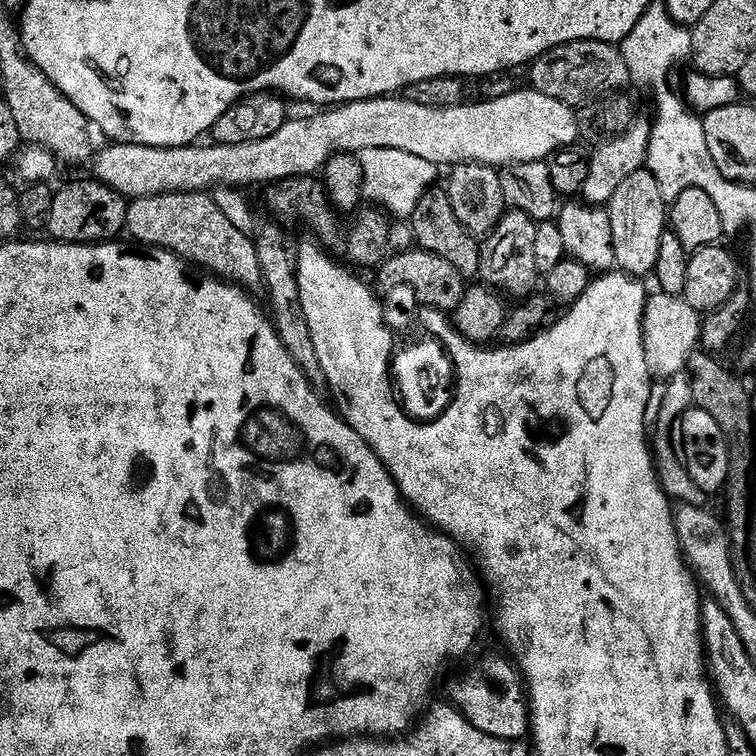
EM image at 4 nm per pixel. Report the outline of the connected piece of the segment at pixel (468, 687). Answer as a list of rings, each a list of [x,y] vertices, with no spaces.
[[[511,659],[488,660],[469,676],[452,684],[451,703],[470,722],[470,726],[490,734],[490,738],[523,741],[530,732],[530,705],[528,690],[515,663]]]

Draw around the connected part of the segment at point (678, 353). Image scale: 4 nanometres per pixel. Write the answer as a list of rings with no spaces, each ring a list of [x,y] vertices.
[[[659,290],[649,295],[644,308],[644,349],[646,366],[657,381],[667,382],[687,369],[688,359],[701,347],[701,323],[701,313],[695,312],[683,296],[671,296]]]

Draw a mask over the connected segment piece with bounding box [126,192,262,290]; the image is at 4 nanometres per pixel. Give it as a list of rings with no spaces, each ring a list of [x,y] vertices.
[[[167,192],[135,197],[128,205],[126,232],[133,236],[131,239],[137,245],[167,248],[189,265],[245,290],[261,287],[262,266],[258,262],[255,239],[237,230],[226,219],[226,214],[218,210],[211,195],[203,192]]]

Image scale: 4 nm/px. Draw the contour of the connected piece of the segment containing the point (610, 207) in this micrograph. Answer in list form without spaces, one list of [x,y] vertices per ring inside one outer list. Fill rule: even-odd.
[[[647,170],[630,174],[606,207],[610,214],[610,230],[614,230],[616,268],[633,278],[651,277],[656,271],[662,234],[670,224],[670,208],[662,198],[658,182]]]

